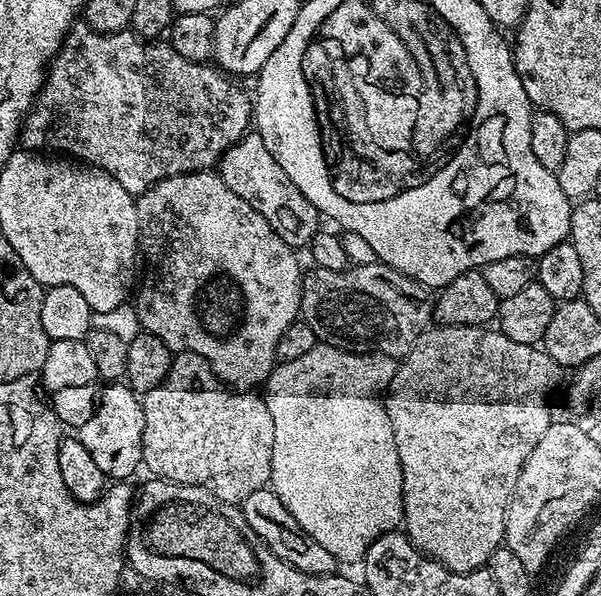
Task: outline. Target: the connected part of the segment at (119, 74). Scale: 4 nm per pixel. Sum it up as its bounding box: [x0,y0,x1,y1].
[18,22,254,198]

